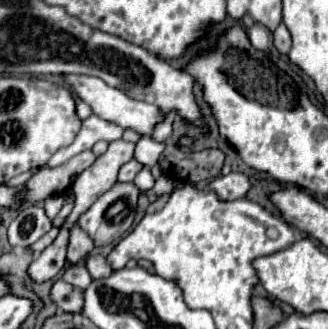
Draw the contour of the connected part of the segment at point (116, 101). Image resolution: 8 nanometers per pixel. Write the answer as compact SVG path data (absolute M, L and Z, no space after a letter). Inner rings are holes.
M62 74L62 78L64 78L64 82L72 88L72 92L92 108L92 112L94 112L96 116L100 116L100 118L104 118L104 120L108 120L108 122L120 124L122 128L132 128L132 130L140 132L142 136L150 136L150 134L152 134L152 128L164 118L164 116L160 114L160 110L156 110L156 106L128 98L122 90L108 86L104 80L100 80L100 78L96 78L96 76Z

